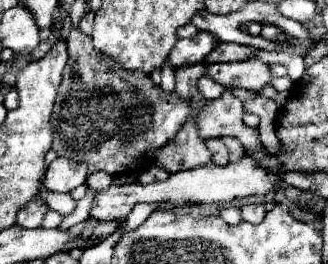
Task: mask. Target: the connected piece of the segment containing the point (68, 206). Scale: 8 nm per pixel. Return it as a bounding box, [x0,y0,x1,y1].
[45,193,75,215]

